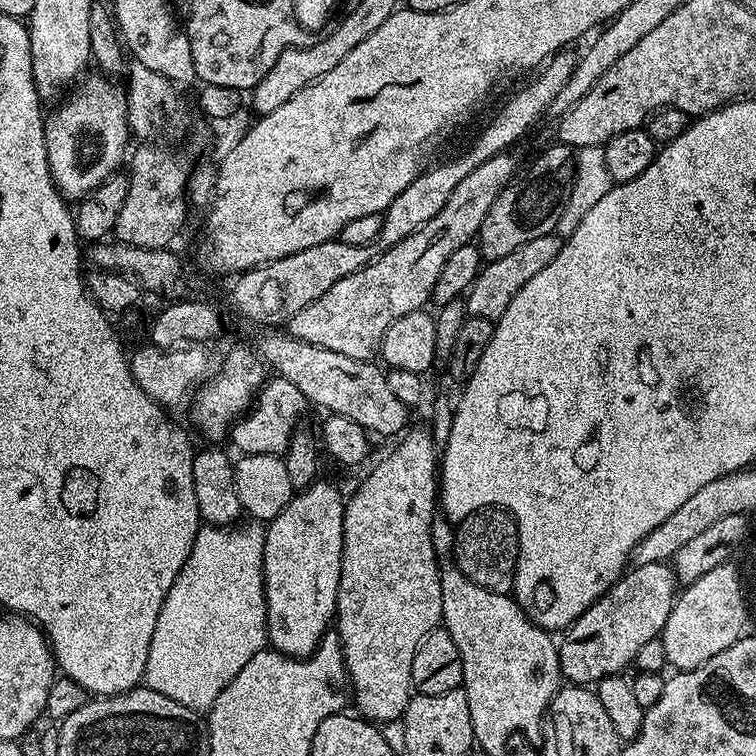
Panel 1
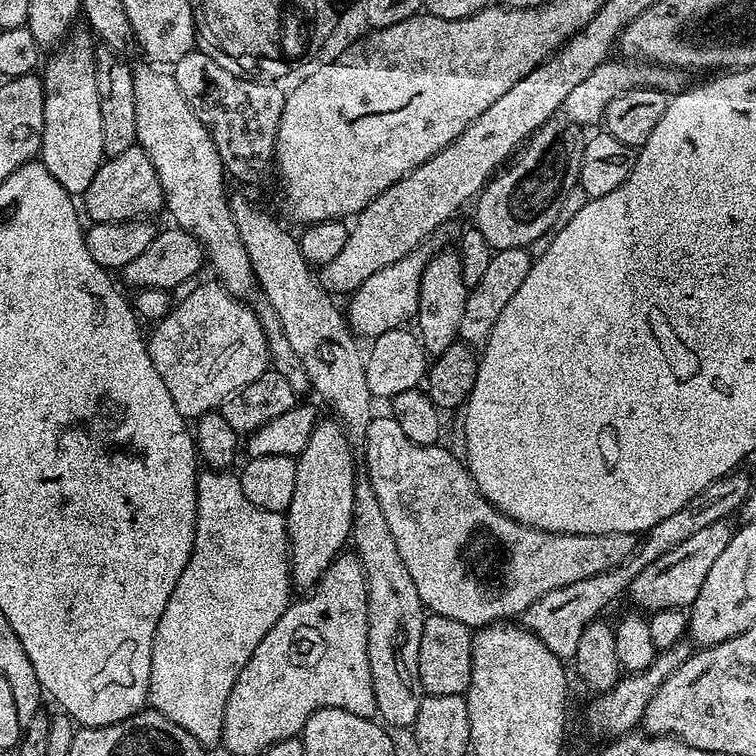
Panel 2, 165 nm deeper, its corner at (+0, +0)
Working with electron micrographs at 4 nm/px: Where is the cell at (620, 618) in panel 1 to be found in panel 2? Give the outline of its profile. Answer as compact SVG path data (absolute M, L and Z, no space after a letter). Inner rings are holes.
M719 520L706 530L698 530L698 534L690 534L682 546L674 546L674 550L666 550L662 558L650 562L638 578L634 578L630 589L630 597L637 609L657 612L663 608L687 609L698 598L698 590L702 590L702 582L706 582L706 574L710 574L710 566L718 559L718 554L726 550L732 541L733 525L728 520Z

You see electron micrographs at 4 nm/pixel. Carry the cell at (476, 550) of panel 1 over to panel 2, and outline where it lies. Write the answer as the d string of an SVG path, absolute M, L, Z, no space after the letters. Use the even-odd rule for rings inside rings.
M380 414L373 415L366 438L362 442L364 448L364 460L362 456L362 464L368 467L366 478L370 482L370 486L374 486L374 494L378 494L378 503L382 506L382 515L386 518L386 523L390 526L390 534L394 534L394 543L398 545L398 554L402 554L402 562L406 562L406 570L410 570L410 578L414 578L414 586L418 586L418 598L422 598L425 609L433 616L445 616L446 618L454 618L454 622L462 622L467 624L469 628L475 630L484 627L486 624L494 624L497 622L507 621L509 618L519 617L534 602L538 602L538 598L542 598L542 594L550 594L550 590L558 590L558 586L570 586L570 582L582 582L582 578L594 578L594 574L602 574L606 570L614 570L618 566L622 566L622 562L626 562L638 547L638 536L634 532L607 532L606 534L566 534L565 532L544 532L541 528L531 528L529 524L519 524L514 518L510 518L505 512L499 512L492 503L485 498L478 490L478 486L474 482L474 478L468 473L465 461L459 455L455 456L448 448L440 448L439 443L434 444L415 444L410 442L410 438L406 438L406 434L402 434L402 426L398 426L398 422L392 415Z

